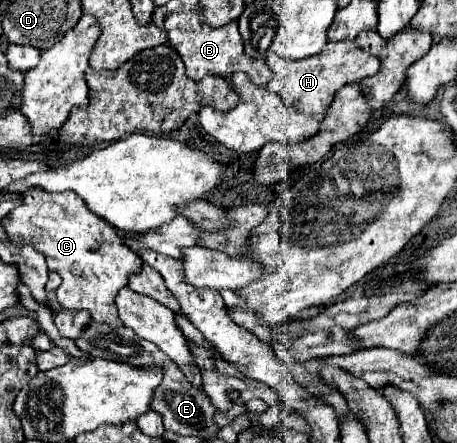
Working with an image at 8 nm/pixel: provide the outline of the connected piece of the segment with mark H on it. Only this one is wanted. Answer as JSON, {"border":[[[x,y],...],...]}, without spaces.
{"border":[[[348,39],[348,41],[326,43],[320,55],[314,55],[308,59],[282,61],[280,57],[274,57],[274,59],[270,57],[270,67],[274,71],[272,79],[266,85],[270,91],[280,93],[286,105],[296,105],[304,113],[324,115],[334,99],[334,93],[346,83],[362,81],[364,77],[376,75],[376,71],[380,69],[380,59],[372,59],[368,51],[360,51],[360,47],[356,47],[356,43]]]}

